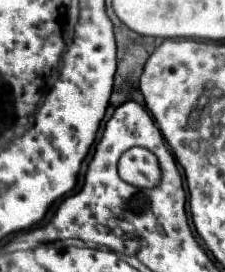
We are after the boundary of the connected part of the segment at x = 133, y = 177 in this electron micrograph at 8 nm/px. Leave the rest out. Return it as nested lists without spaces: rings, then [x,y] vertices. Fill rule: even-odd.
[[[131,147],[119,159],[119,177],[137,189],[153,189],[161,183],[161,167],[149,149]]]

